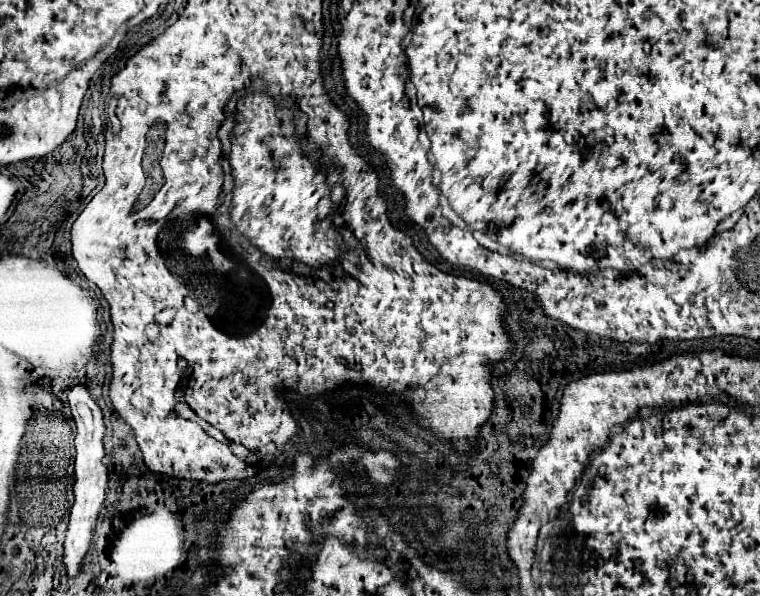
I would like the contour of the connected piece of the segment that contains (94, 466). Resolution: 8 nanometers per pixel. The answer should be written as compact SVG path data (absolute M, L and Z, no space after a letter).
M87 384L73 386L67 396L69 396L69 406L75 408L71 412L73 412L73 418L77 424L77 438L75 438L77 456L75 456L75 488L73 488L75 504L71 508L71 520L69 520L69 530L67 530L67 538L65 538L65 566L67 566L69 578L73 578L75 574L79 574L83 556L91 544L91 534L97 524L97 516L103 506L103 500L105 500L109 470L103 464L103 456L105 456L103 436L107 432L103 408L97 404L97 400L93 398Z

